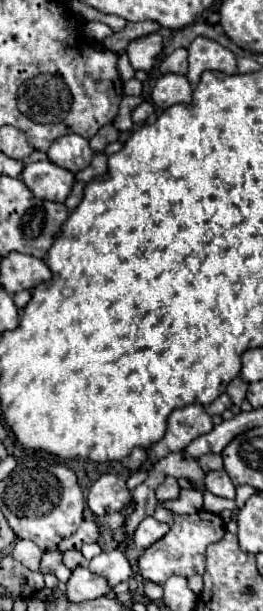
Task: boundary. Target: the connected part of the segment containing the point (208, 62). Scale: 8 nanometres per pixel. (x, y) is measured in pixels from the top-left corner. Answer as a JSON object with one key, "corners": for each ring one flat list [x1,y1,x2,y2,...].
{"corners":[[199,36,189,46,189,72,187,72,189,82,197,84,205,70,219,70,225,74,235,74,237,58,231,50,227,50,219,42]]}

